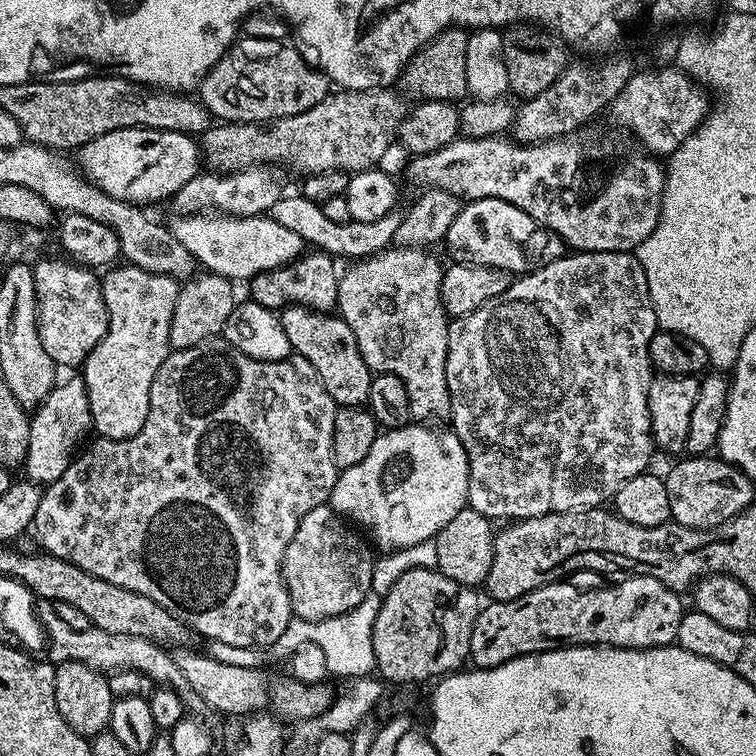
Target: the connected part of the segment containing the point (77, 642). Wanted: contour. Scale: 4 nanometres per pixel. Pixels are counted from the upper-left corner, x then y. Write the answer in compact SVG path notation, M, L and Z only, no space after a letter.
M37 599L35 601L35 616L40 620L44 633L47 636L46 655L49 661L61 664L69 660L70 662L82 662L86 666L96 669L98 672L111 674L120 671L140 671L154 680L157 685L175 688L177 690L185 687L186 681L182 670L178 670L176 656L167 648L159 648L153 640L147 640L134 634L122 634L121 632L107 632L101 628L90 626L86 630L73 630L71 626L66 626L62 618L58 618L55 603L51 600Z

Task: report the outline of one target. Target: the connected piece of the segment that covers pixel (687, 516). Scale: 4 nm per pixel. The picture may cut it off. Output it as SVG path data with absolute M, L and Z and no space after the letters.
M712 454L689 455L687 459L678 461L664 476L675 523L687 528L717 528L753 503L753 477Z

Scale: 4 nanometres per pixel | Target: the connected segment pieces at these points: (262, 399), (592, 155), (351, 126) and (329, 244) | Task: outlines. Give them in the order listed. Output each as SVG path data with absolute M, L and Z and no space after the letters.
M223 338L169 351L150 386L146 426L142 426L142 430L128 440L93 439L93 444L73 459L66 474L43 489L34 525L34 533L44 547L41 549L47 555L57 556L86 570L86 574L94 578L102 578L118 590L135 592L138 596L158 602L160 608L174 614L174 618L188 625L197 637L205 636L205 641L217 640L230 646L267 650L294 618L292 603L284 588L284 575L280 573L286 546L290 546L290 538L294 538L294 530L298 530L305 514L311 508L329 503L336 485L338 469L332 457L332 439L337 407L322 386L314 366L310 366L310 362L301 356L293 354L287 360L274 362L255 360L230 346Z
M487 136L481 140L451 140L442 150L409 159L412 161L408 164L408 176L420 186L441 188L465 201L498 198L510 202L518 206L518 210L530 214L530 218L537 220L549 233L556 235L557 232L569 244L569 249L578 252L632 252L650 236L660 220L665 169L661 161L647 151L631 148L620 140L592 140L587 144L577 138L557 138L538 144L521 144L504 139L508 138Z
M367 88L364 92L336 90L322 98L318 106L310 106L310 110L302 114L273 120L267 126L260 122L220 122L202 134L202 160L217 174L272 166L268 164L285 164L299 174L325 172L331 168L349 174L366 172L375 169L388 147L394 144L400 122L406 115L403 103L405 101L388 88Z
M281 194L274 202L270 215L274 222L278 222L278 226L286 226L286 230L294 230L294 234L304 239L305 245L327 252L333 258L349 256L349 261L352 262L362 260L366 256L373 256L375 252L383 252L389 247L395 239L401 217L399 211L393 210L374 222L358 222L353 219L349 224L333 222L331 218L326 218L321 205L310 202L310 198L302 194L296 194L296 196Z

